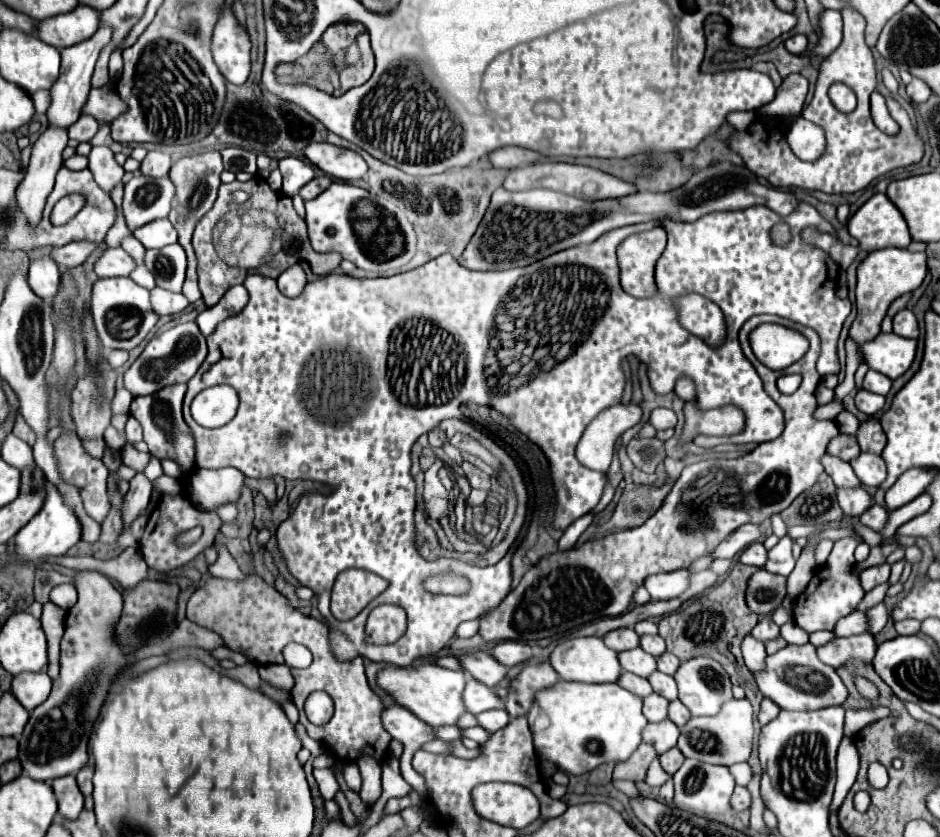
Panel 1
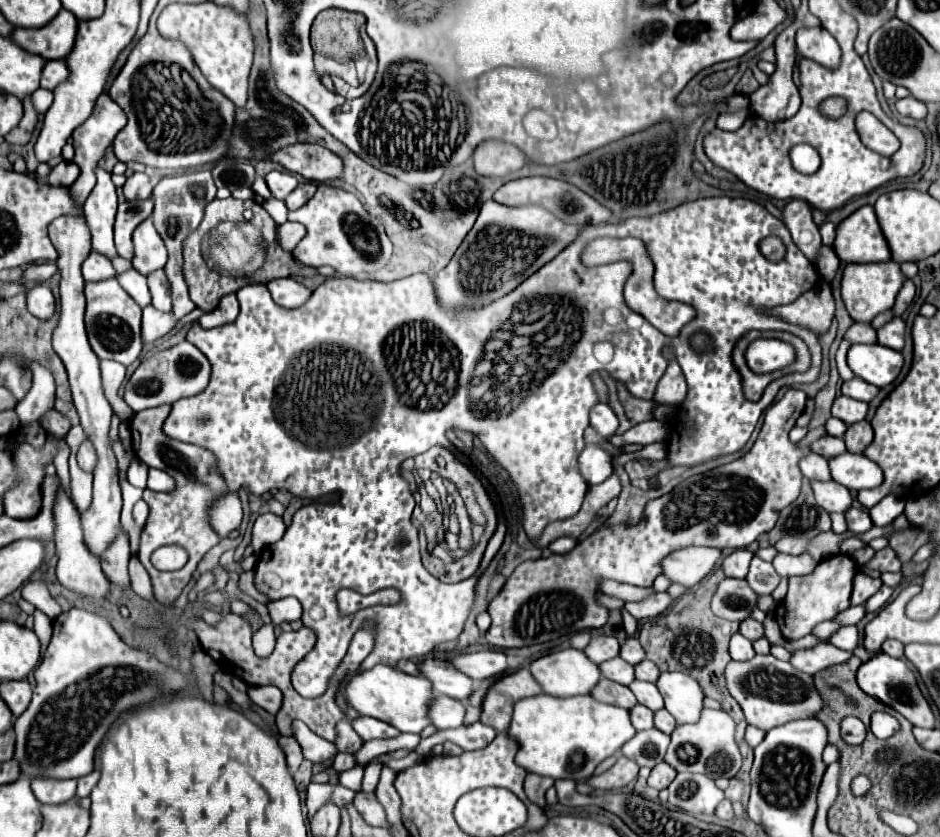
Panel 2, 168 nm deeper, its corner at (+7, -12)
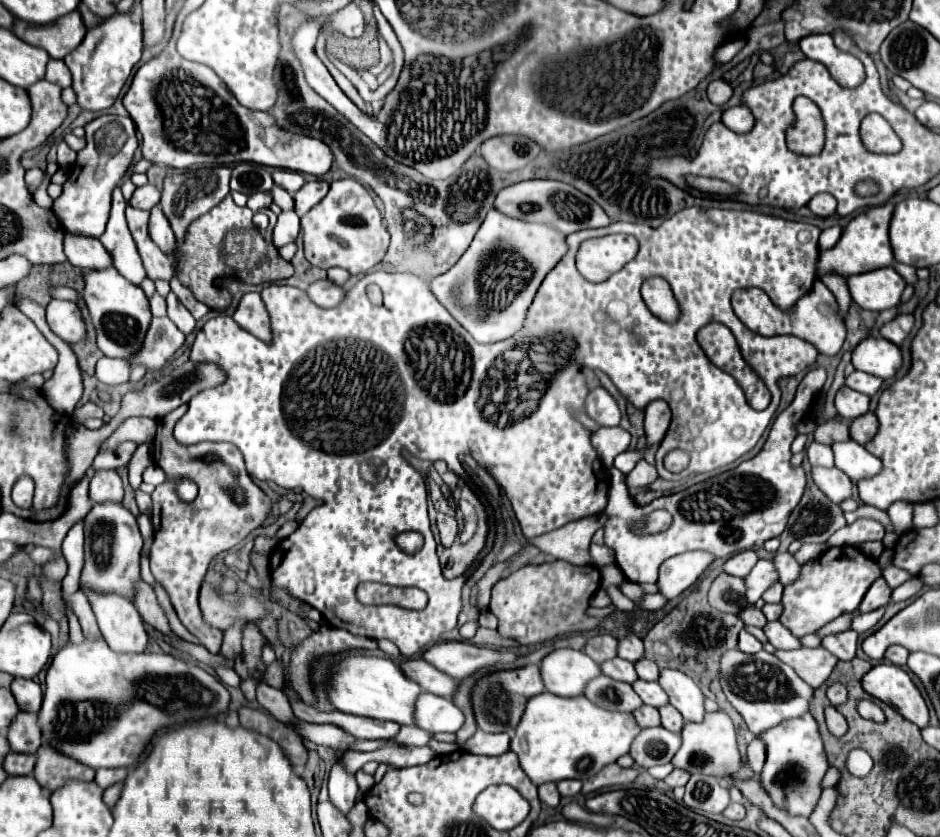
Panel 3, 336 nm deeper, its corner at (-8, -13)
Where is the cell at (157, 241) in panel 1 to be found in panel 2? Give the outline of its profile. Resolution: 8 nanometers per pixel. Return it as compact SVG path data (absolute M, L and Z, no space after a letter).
M145 219L133 233L133 245L135 245L135 255L133 255L133 267L147 275L153 269L161 269L167 263L167 249L163 245L161 235L157 233L155 225L151 219Z

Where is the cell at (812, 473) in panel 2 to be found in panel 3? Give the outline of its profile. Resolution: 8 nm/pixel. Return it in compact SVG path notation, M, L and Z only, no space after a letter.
M818 442L808 444L808 460L810 460L812 466L834 466L830 446L824 446L824 444L818 444Z

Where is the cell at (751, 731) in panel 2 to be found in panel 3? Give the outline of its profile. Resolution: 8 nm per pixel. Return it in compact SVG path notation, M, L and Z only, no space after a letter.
M752 740L748 744L748 750L746 750L746 766L760 774L762 772L762 766L764 766L764 760L766 760L766 750L764 750L764 744L760 740Z

